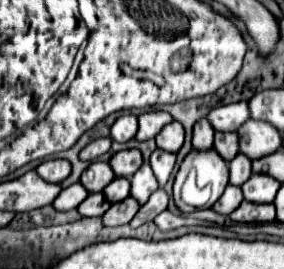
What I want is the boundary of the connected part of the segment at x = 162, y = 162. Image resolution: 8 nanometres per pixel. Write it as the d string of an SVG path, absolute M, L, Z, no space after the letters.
M156 149L150 155L150 167L156 173L156 179L160 181L160 187L166 185L170 173L174 169L174 163L176 163L176 153L170 153L170 151L164 151L164 149Z

